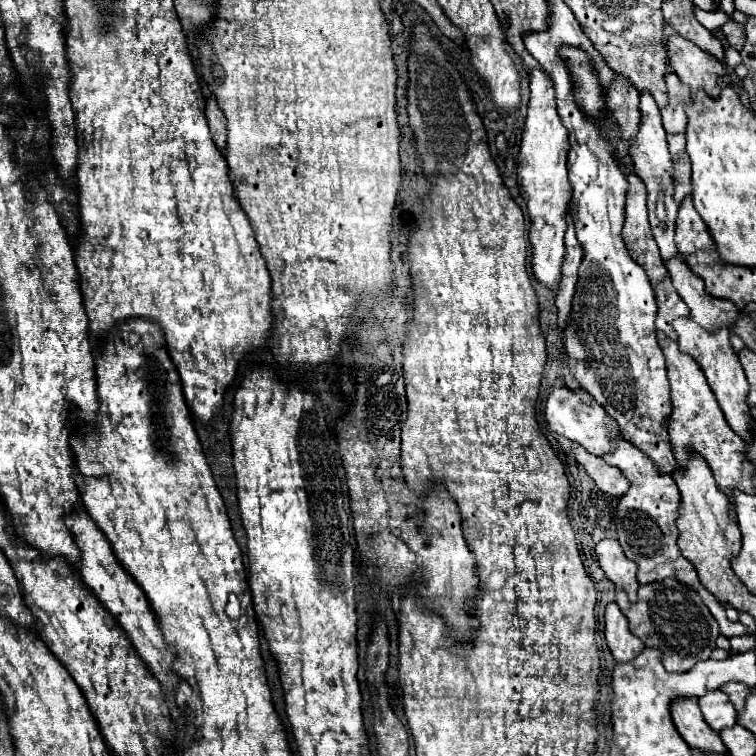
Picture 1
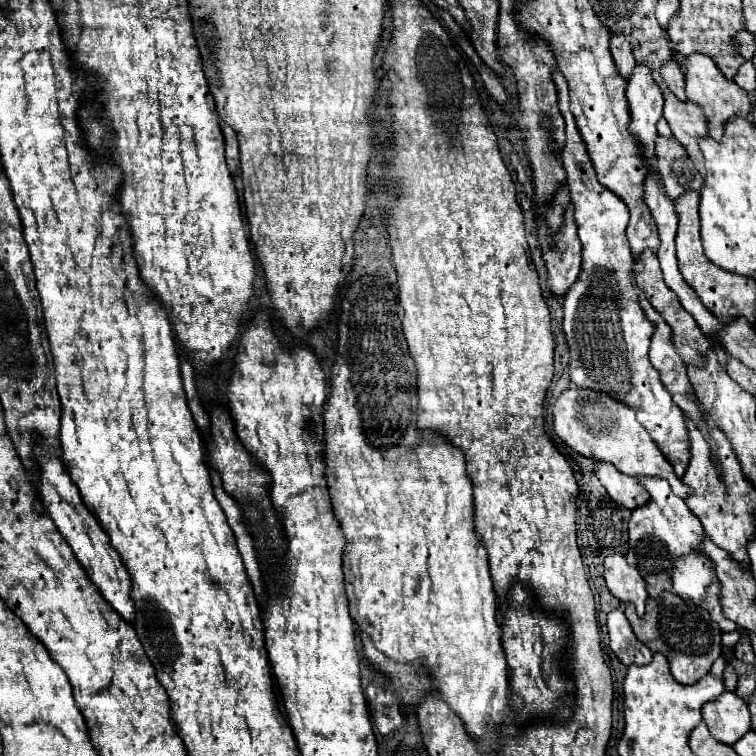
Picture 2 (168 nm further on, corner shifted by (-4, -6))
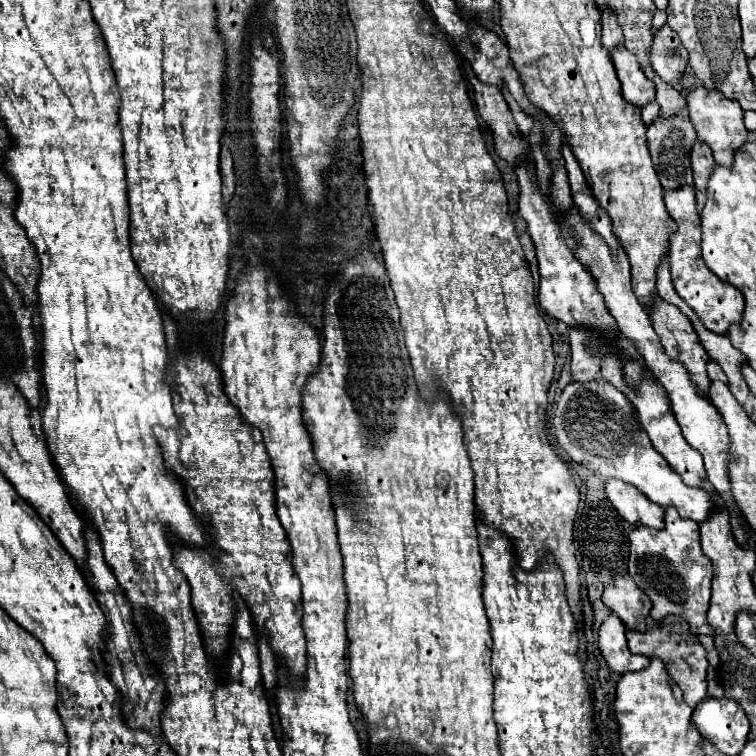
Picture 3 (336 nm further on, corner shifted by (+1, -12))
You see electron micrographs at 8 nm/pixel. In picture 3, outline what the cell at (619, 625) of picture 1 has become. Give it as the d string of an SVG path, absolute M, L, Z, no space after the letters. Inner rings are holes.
M611 614L599 628L599 648L607 660L607 666L617 674L641 670L649 664L649 658L629 652L625 640L625 624L615 614Z

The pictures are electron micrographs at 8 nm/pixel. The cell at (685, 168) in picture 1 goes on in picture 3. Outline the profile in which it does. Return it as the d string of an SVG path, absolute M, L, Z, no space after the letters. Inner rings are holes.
M681 112L677 120L661 120L659 116L647 128L647 146L655 164L655 172L665 192L673 192L681 186L693 186L693 174L691 174L691 164L689 164L689 148L693 140L697 140L697 134L693 132L693 124L689 124L687 112Z

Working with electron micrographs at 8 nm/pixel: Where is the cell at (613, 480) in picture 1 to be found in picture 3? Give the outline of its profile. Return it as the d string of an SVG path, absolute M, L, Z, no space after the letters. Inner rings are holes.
M609 478L605 482L605 492L609 502L629 524L663 528L663 508L659 504L653 504L647 496L641 496L641 492L637 492L637 488L631 484Z

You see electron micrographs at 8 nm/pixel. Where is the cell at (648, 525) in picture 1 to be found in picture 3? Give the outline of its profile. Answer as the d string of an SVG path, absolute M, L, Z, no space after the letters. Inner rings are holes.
M665 506L665 528L655 530L655 528L649 528L649 526L637 526L629 534L629 574L637 582L639 588L645 588L645 594L653 602L651 616L655 620L663 620L667 614L685 616L689 620L689 628L693 628L695 634L713 636L713 628L707 622L713 568L711 568L709 558L701 550L701 544L699 544L699 526L693 520L681 518L675 508Z

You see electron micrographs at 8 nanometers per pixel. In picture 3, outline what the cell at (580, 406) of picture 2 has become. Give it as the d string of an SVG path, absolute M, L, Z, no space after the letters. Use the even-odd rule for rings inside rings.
M603 380L597 382L571 382L557 402L557 410L553 416L555 436L559 446L571 456L571 460L583 464L585 468L601 474L603 478L619 478L627 484L639 488L651 502L659 506L675 506L679 516L691 518L695 522L707 520L713 510L711 494L703 488L691 488L683 484L681 476L677 476L661 454L655 452L651 440L641 428L635 408L629 398L623 396L611 384ZM575 426L587 428L575 428Z

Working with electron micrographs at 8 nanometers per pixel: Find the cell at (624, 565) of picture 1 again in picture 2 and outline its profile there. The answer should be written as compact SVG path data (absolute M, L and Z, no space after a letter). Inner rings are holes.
M614 554L604 560L604 578L612 596L624 604L632 602L638 610L638 616L642 618L648 592L646 582L638 570L630 566L622 554Z

